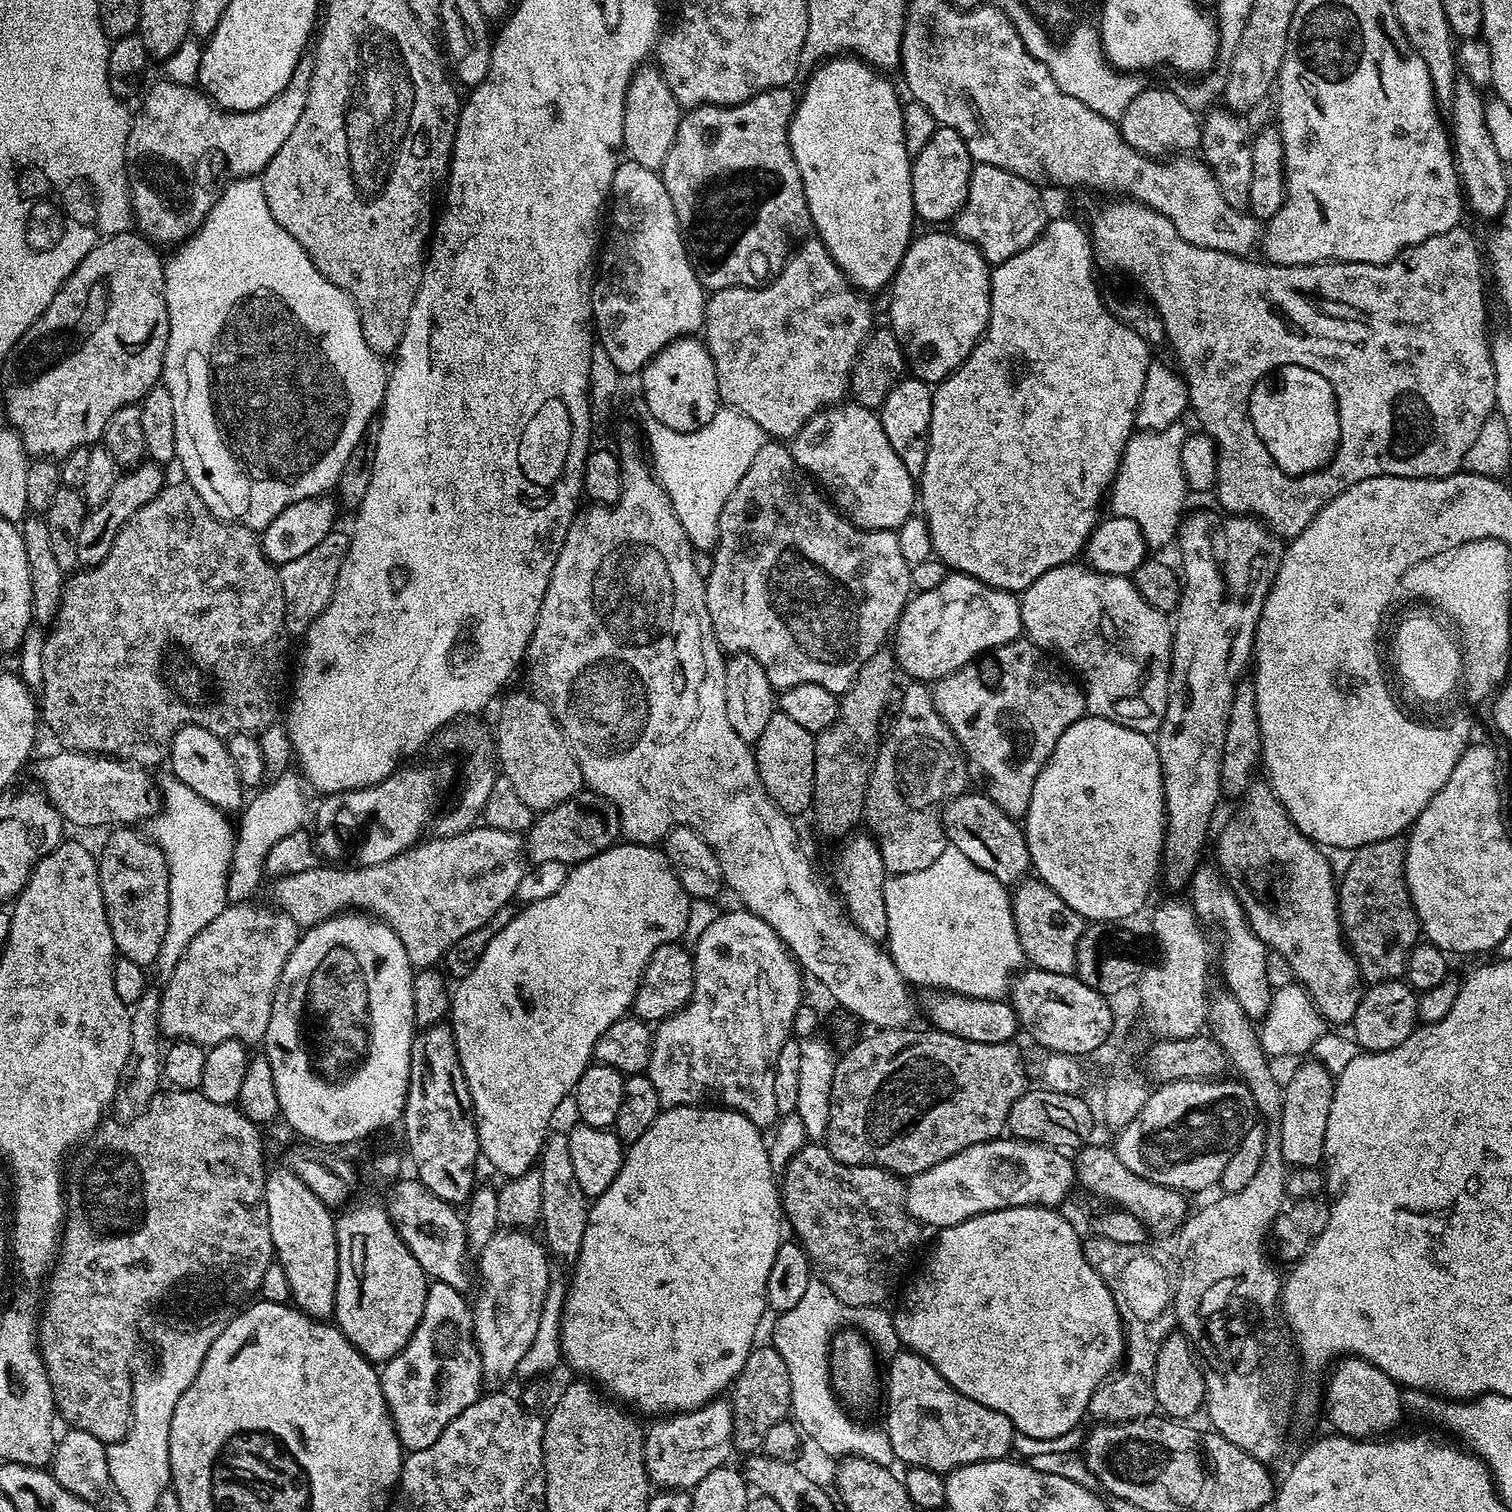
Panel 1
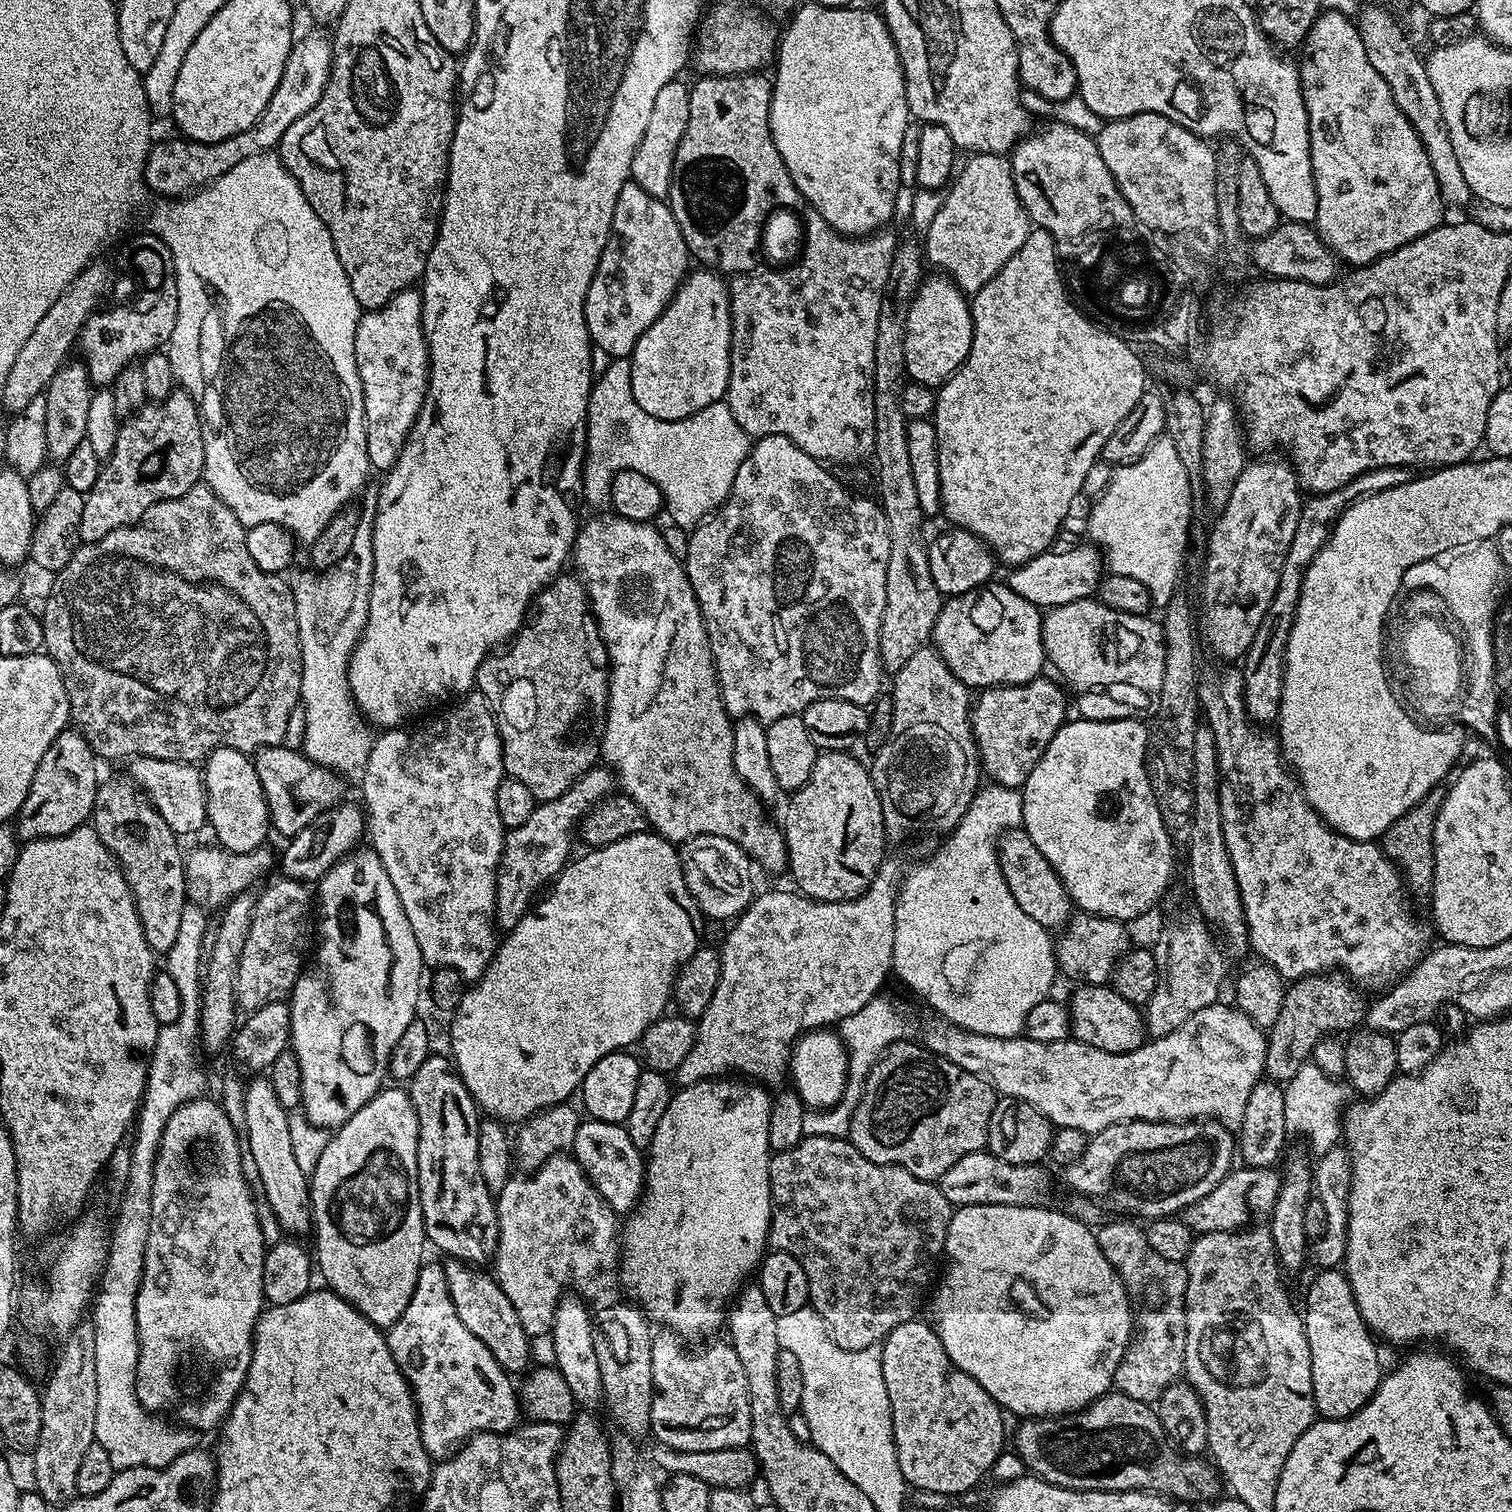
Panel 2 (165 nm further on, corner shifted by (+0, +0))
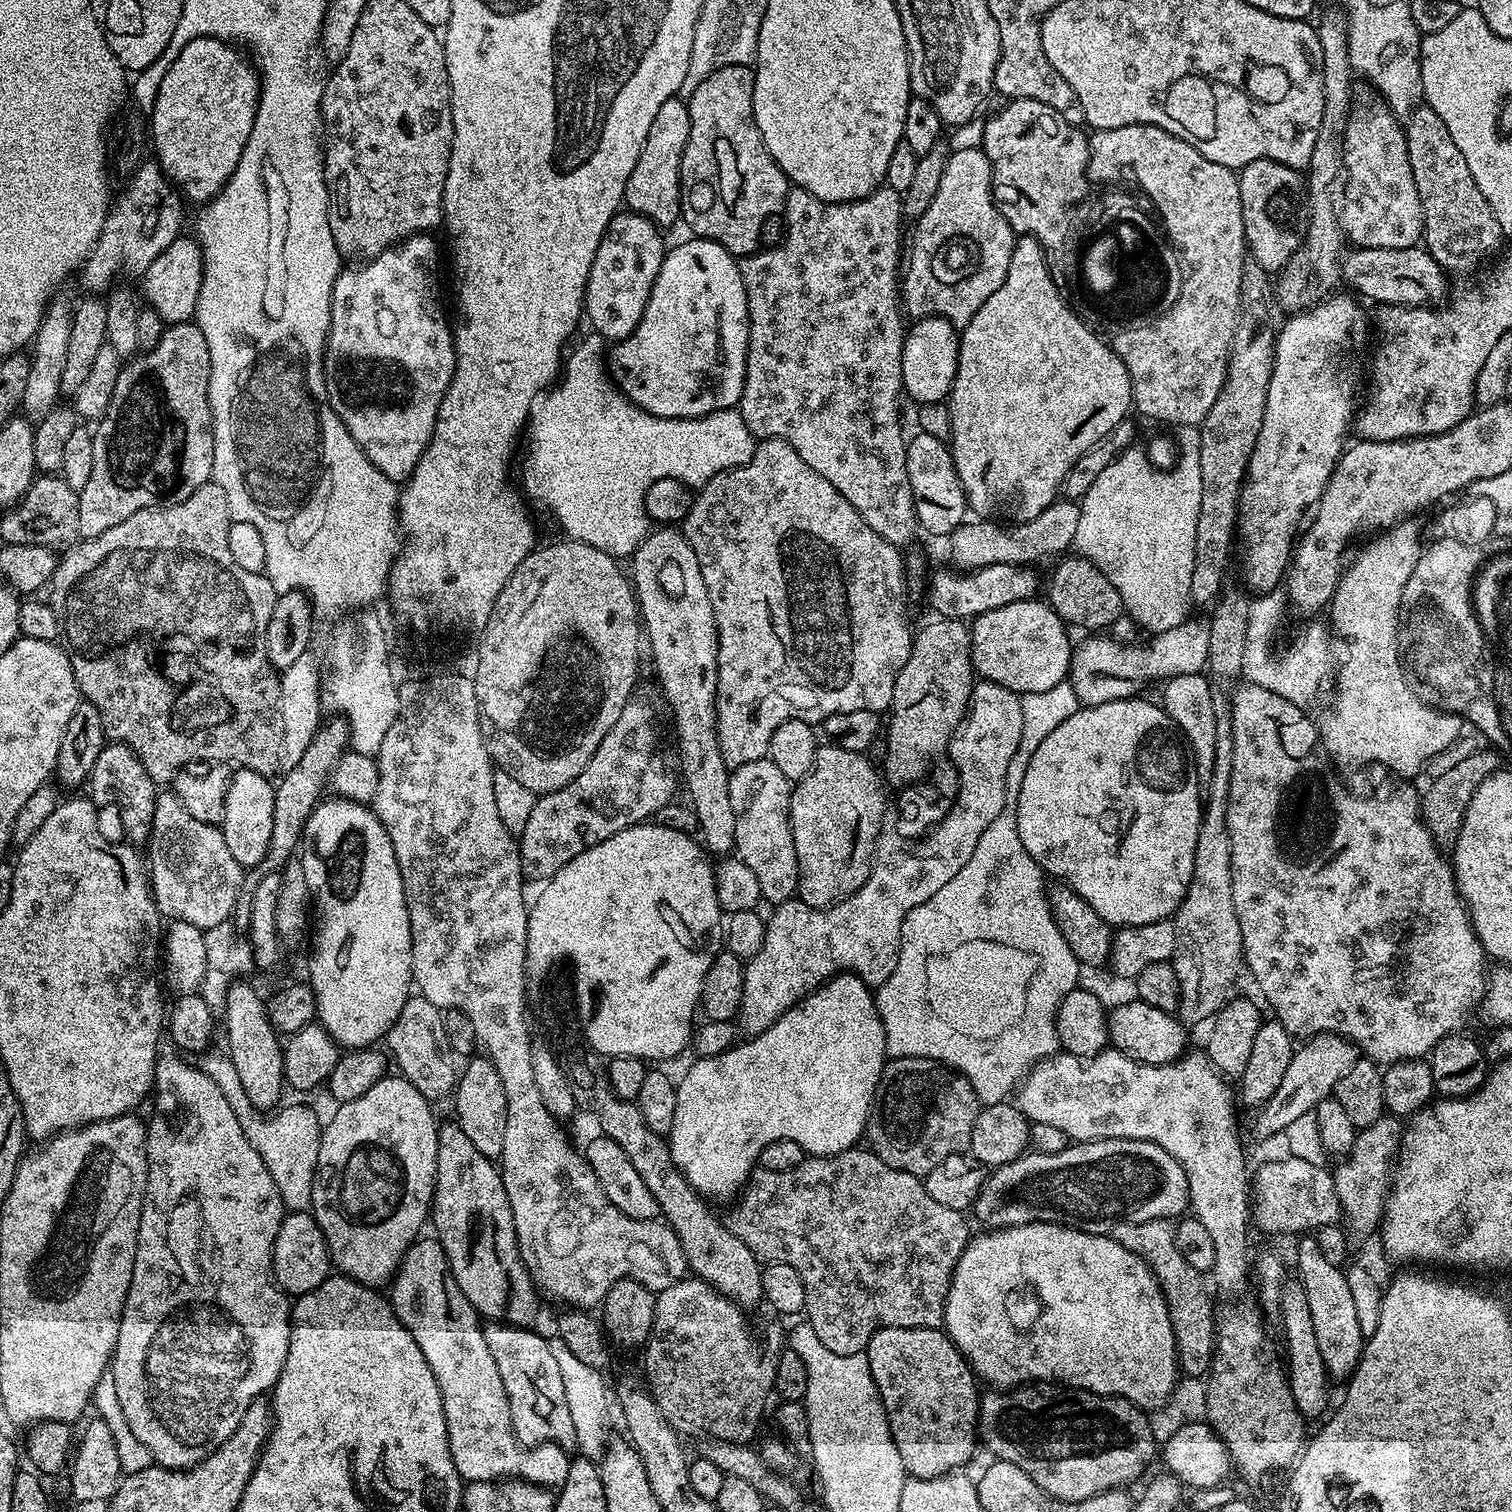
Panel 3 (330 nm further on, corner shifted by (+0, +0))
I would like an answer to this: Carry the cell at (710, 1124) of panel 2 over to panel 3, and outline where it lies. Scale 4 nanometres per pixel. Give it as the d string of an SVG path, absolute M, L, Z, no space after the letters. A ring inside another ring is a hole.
M841 972L840 975L832 977L831 980L825 980L805 1000L800 1000L792 1007L787 1008L765 1032L760 1032L754 1037L745 1039L745 1041L745 1044L737 1043L727 1052L717 1056L693 1059L694 1062L689 1066L688 1073L682 1078L679 1077L676 1086L678 1107L674 1110L674 1126L668 1131L666 1137L668 1149L672 1155L672 1161L676 1163L686 1182L696 1193L709 1201L728 1199L731 1201L747 1184L748 1177L757 1167L762 1150L766 1146L770 1146L770 1142L793 1140L798 1142L798 1146L804 1148L805 1153L830 1156L845 1152L848 1148L857 1147L865 1135L868 1126L868 1114L872 1111L872 1099L876 1097L876 1087L880 1081L880 1075L884 1072L884 1065L888 1056L886 1034L876 1009L876 997L873 989L864 984L860 976L855 976L852 972Z

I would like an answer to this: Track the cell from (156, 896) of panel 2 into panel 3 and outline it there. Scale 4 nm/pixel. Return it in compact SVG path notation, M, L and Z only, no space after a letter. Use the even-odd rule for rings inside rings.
M115 742L105 743L102 754L98 754L98 762L94 762L94 770L90 777L91 795L108 796L110 803L116 807L116 812L120 815L120 824L124 827L124 832L133 845L147 845L152 835L152 823L154 822L154 810L156 809L156 797L158 795L158 785L146 774L146 766L124 744Z

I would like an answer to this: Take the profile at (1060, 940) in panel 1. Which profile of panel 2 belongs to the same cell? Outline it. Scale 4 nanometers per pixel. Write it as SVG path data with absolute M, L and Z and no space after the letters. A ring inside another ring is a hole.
M1077 911L1055 937L1056 967L1081 985L1107 985L1112 978L1116 964L1129 951L1128 932L1125 921L1111 920L1105 916L1092 916L1089 912Z

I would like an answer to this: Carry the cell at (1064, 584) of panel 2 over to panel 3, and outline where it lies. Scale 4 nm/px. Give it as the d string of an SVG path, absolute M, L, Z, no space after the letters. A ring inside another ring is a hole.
M995 564L975 570L951 570L931 573L926 585L926 597L944 618L975 618L986 610L1010 606L1010 602L1031 600L1041 591L1042 580L1036 577L1037 569L1022 564Z

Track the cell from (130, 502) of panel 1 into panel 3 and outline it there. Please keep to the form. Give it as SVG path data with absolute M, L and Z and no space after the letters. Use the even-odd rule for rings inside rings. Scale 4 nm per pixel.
M194 322L165 327L158 346L129 359L118 374L106 414L94 428L94 467L86 486L78 493L78 530L85 540L106 534L110 526L126 522L138 510L165 504L181 504L198 486L212 480L214 434L212 407L208 401L210 350Z

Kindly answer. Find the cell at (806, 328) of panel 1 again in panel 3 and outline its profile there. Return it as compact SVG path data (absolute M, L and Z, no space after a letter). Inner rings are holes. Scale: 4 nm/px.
M881 186L875 192L871 192L868 196L863 196L860 200L848 200L845 204L838 202L826 202L822 198L814 198L814 194L810 194L806 190L798 187L793 187L788 193L787 200L784 201L782 209L782 217L788 223L788 237L781 242L777 248L765 247L763 250L757 250L750 256L739 257L738 263L740 273L742 274L742 282L746 290L746 302L748 303L748 353L746 354L746 374L744 375L744 389L740 395L740 403L738 410L742 414L742 418L746 422L746 426L752 431L753 436L763 438L765 440L784 440L798 454L798 458L802 458L802 462L806 462L806 466L810 466L810 470L822 474L822 478L826 478L826 482L830 482L830 486L834 486L834 490L838 490L838 494L842 494L842 498L846 498L846 502L850 502L850 506L854 506L854 510L858 510L858 514L866 522L866 526L870 526L870 530L874 530L876 534L882 538L886 538L886 542L893 544L895 548L901 550L907 549L912 539L918 533L918 525L916 523L916 511L914 510L914 498L910 490L910 482L906 474L906 436L900 433L900 416L896 413L896 399L902 396L902 385L900 382L900 367L902 366L902 350L904 349L904 338L906 335L906 324L900 321L900 312L902 316L902 304L898 299L898 272L896 276L896 267L901 267L902 256L900 260L900 223L905 223L904 201L901 193L894 189Z

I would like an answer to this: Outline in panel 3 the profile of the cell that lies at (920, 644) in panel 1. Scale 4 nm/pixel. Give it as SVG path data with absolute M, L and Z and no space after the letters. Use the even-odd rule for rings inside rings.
M1033 598L1031 600L1019 600L1018 602L1010 602L1010 606L1002 606L998 610L986 610L981 616L977 616L971 621L970 631L972 633L972 667L977 677L994 682L998 686L1006 686L1010 691L1017 694L1050 690L1050 686L1058 686L1069 679L1074 644L1073 641L1068 641L1069 629L1066 627L1064 621L1061 620L1059 614L1053 610L1051 604L1045 602L1043 599Z

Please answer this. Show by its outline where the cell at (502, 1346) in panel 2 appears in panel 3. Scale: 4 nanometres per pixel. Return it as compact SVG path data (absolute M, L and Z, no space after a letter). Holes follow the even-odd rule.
M503 1322L485 1323L483 1330L486 1346L494 1358L494 1366L498 1366L498 1374L502 1378L502 1386L506 1389L506 1398L510 1402L510 1418L516 1441L529 1450L536 1450L541 1446L559 1446L564 1450L572 1448L576 1443L574 1418L570 1418L566 1389L562 1386L562 1373L558 1361L554 1359L551 1343L547 1339L544 1341L532 1328L515 1328L513 1324Z

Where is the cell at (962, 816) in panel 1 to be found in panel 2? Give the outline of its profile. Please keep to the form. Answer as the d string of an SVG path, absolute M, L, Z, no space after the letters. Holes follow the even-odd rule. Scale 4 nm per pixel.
M1023 827L1009 828L998 841L1002 878L1006 878L1006 886L1010 886L1010 894L1014 894L1014 902L1038 926L1049 930L1063 929L1068 920L1074 915L1074 905L1068 896L1066 886L1060 881L1059 874L1046 862L1042 850L1030 842L1030 834Z

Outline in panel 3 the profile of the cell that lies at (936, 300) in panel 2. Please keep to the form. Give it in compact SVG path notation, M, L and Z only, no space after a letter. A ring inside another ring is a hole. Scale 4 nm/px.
M921 316L907 329L902 350L900 382L903 391L917 405L947 401L958 370L960 332L957 325L941 316Z

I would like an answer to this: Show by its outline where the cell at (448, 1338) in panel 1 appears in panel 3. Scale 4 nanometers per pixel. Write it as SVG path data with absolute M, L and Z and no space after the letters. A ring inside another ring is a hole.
M417 1239L404 1255L404 1261L400 1264L390 1285L392 1291L390 1303L402 1326L406 1326L406 1330L410 1332L410 1338L418 1342L418 1350L422 1350L430 1370L434 1370L434 1382L438 1382L438 1390L442 1396L442 1410L446 1414L450 1458L454 1458L454 1466L461 1481L499 1482L514 1479L527 1480L530 1484L541 1486L562 1485L567 1477L569 1457L560 1450L529 1450L516 1441L510 1418L510 1402L506 1398L506 1389L502 1386L498 1366L494 1366L494 1358L486 1346L481 1317L466 1298L466 1294L462 1294L439 1240L424 1239Z

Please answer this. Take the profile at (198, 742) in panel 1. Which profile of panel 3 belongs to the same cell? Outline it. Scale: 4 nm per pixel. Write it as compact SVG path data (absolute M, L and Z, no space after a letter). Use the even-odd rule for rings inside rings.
M237 767L226 790L226 814L222 831L230 854L245 869L251 870L266 858L270 846L270 834L274 831L274 798L276 789L269 777L250 768Z

